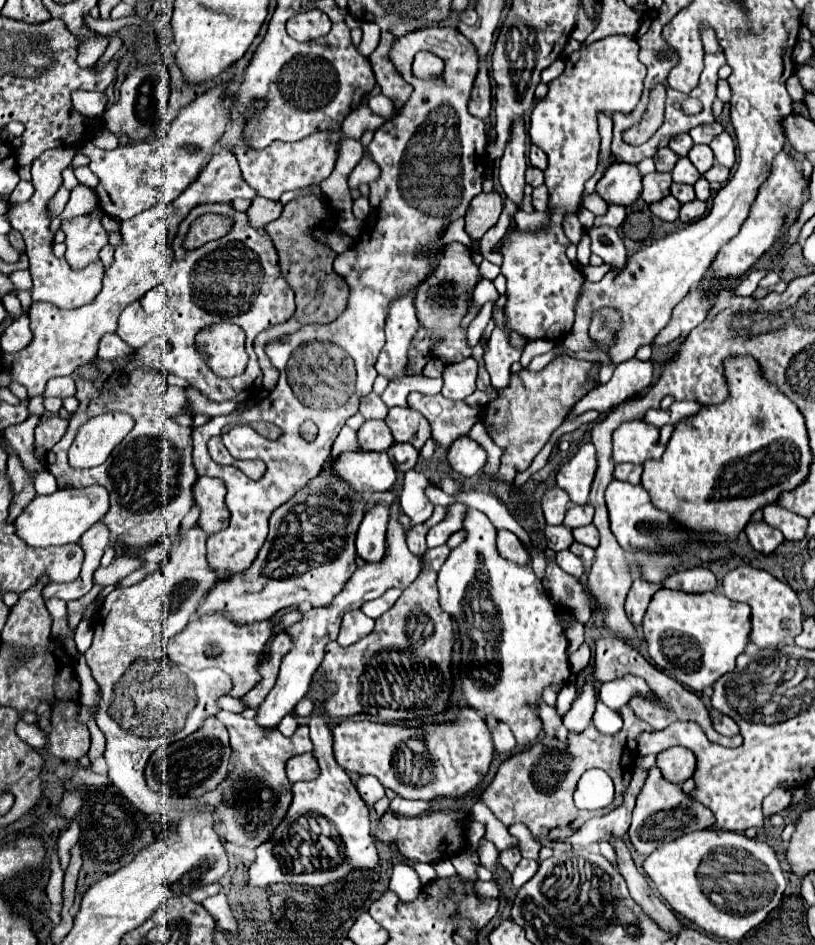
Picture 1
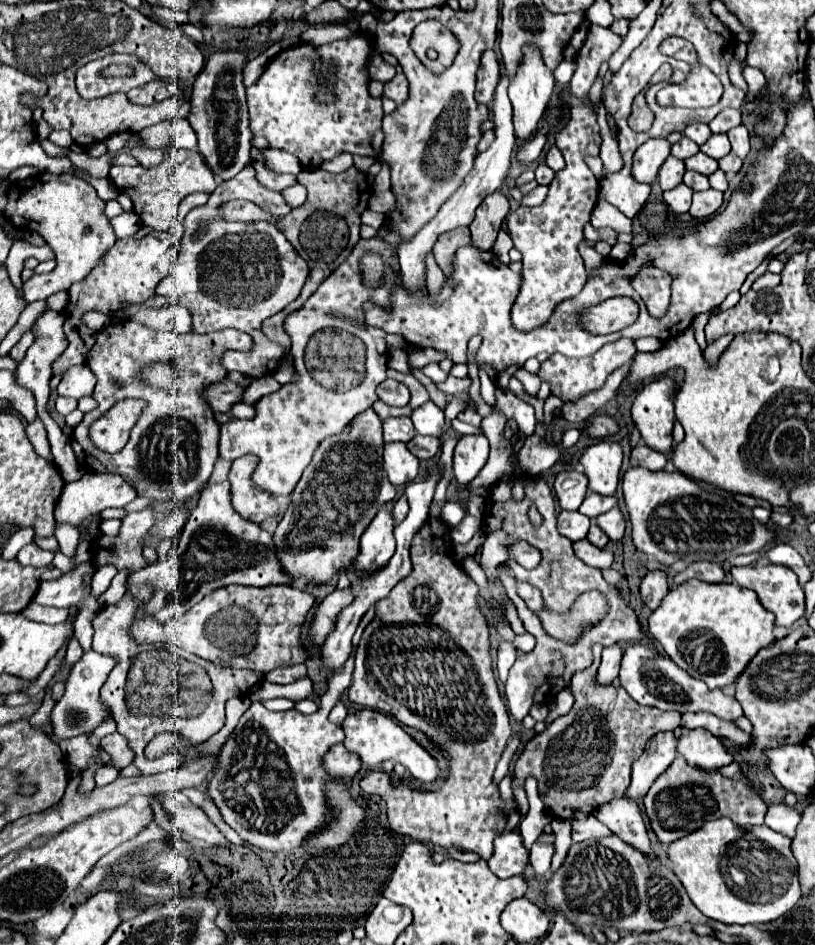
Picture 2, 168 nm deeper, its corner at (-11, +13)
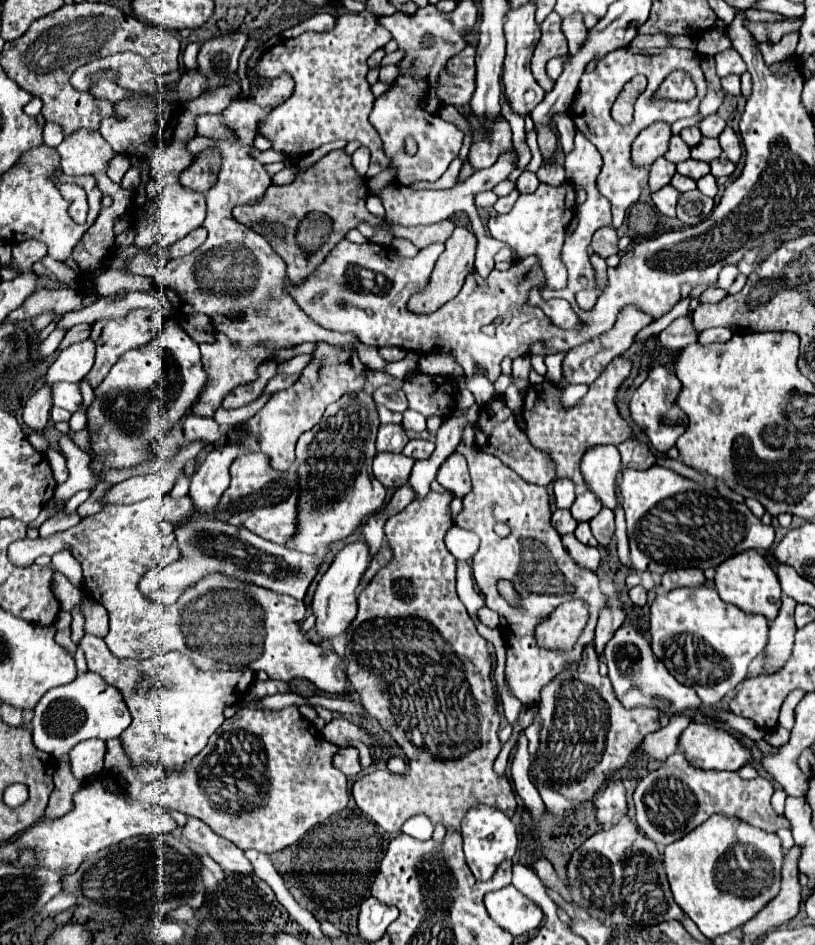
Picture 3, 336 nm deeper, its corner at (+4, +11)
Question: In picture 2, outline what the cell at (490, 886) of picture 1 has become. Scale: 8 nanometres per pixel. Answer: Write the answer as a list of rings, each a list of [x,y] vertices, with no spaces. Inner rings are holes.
[[[518,831],[502,833],[494,839],[494,855],[488,859],[488,867],[500,879],[520,875],[528,865],[528,851],[522,845]]]

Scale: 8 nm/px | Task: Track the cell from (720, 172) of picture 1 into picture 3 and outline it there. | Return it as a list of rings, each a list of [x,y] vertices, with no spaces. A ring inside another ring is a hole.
[[[719,157],[719,159],[713,159],[711,163],[711,175],[715,177],[723,177],[723,175],[731,175],[735,171],[735,165],[727,159],[727,157]]]

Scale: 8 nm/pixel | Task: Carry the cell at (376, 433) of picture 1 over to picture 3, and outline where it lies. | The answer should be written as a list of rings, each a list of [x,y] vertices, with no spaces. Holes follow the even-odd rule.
[[[381,425],[377,433],[377,451],[401,453],[409,437],[401,425]]]

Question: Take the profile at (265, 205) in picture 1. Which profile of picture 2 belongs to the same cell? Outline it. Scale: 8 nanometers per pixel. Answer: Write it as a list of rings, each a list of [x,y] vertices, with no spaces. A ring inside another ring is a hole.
[[[292,185],[292,187],[288,187],[288,189],[284,189],[282,191],[282,195],[284,195],[284,201],[290,205],[290,207],[300,207],[302,203],[304,203],[304,199],[306,199],[306,191],[304,191],[304,185]]]

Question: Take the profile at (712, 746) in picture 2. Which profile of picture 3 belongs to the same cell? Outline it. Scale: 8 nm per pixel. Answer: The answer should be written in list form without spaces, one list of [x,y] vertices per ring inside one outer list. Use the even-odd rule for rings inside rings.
[[[691,723],[681,739],[687,761],[699,769],[737,771],[753,761],[751,751],[729,731],[703,723]]]

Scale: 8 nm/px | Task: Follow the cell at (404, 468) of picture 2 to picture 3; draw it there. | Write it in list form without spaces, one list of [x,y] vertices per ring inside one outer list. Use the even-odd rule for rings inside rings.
[[[377,453],[373,461],[373,473],[385,487],[401,487],[409,481],[409,473],[415,459],[393,453]]]

